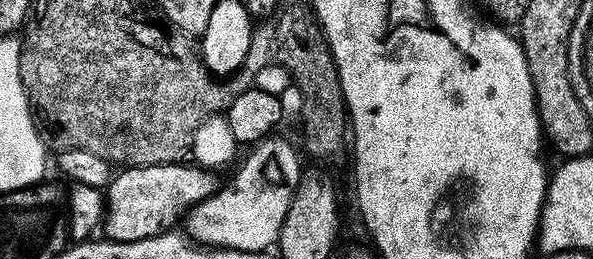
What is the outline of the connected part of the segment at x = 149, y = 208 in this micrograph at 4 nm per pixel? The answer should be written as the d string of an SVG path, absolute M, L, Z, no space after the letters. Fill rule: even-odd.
M176 161L148 167L123 167L120 172L120 175L118 172L105 188L105 214L101 231L107 234L104 236L112 243L132 243L170 232L174 228L171 226L178 218L180 220L202 199L215 194L221 186L214 170L204 169L191 161Z

